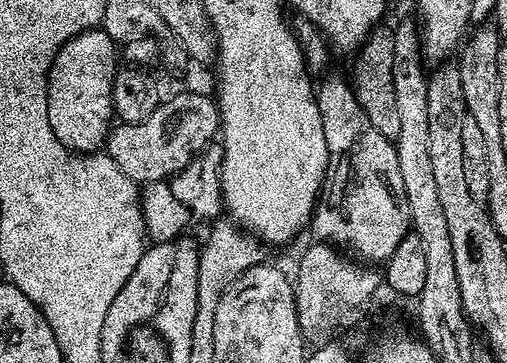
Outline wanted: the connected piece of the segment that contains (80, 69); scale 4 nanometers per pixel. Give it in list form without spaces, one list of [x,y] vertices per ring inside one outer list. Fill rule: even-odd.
[[[92,29],[65,41],[55,55],[47,78],[49,125],[53,125],[57,141],[72,153],[95,153],[107,142],[107,133],[113,126],[111,90],[117,70],[115,43],[103,30]]]

